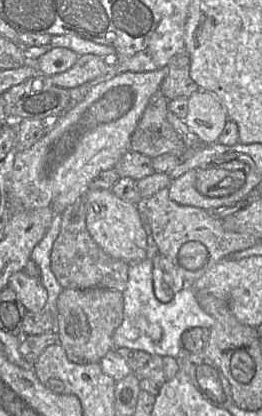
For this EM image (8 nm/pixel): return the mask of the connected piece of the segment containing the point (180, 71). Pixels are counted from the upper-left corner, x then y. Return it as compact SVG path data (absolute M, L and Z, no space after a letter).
M183 50L177 53L166 67L166 76L160 85L160 92L168 99L189 97L199 90L189 76L190 58Z

